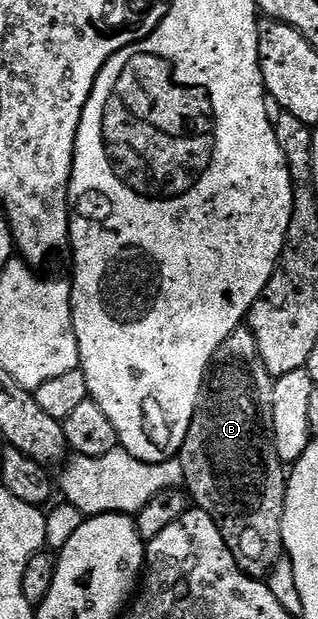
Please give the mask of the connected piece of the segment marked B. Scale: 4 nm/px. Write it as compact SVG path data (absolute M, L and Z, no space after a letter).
M235 329L212 356L200 401L196 404L196 414L178 459L184 472L183 488L191 504L214 518L222 539L236 557L238 567L247 577L267 578L281 557L285 556L282 523L288 482L285 462L281 461L274 443L274 379L262 363L262 355L251 329Z

